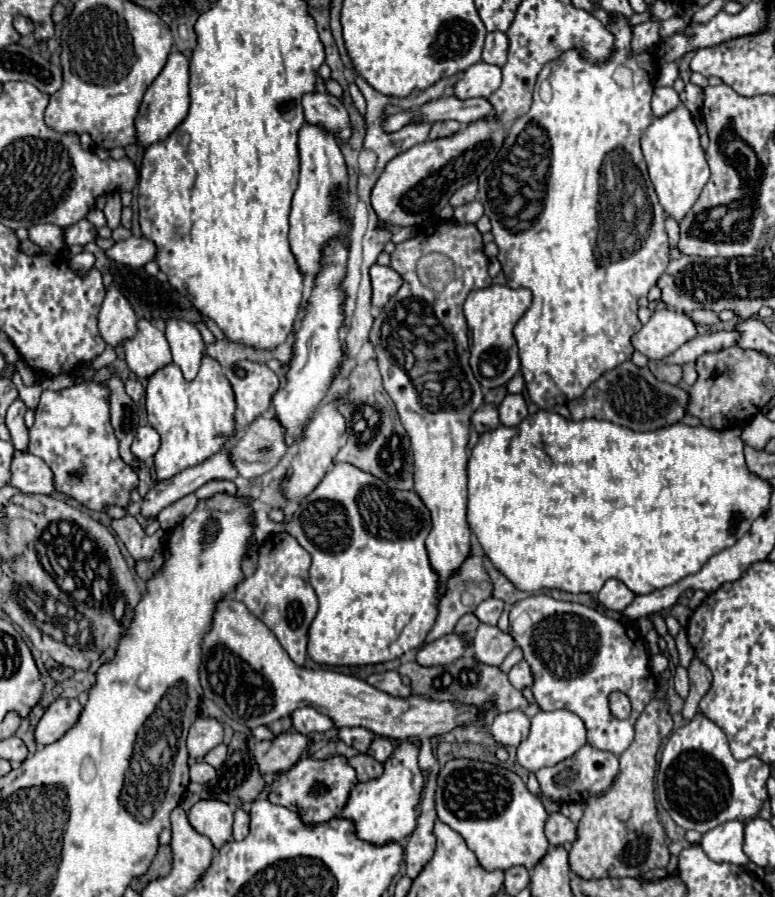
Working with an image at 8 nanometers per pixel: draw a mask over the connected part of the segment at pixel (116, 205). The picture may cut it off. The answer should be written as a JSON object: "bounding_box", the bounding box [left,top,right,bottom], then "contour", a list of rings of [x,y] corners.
{"bounding_box":[104,193,122,229],"contour":[[[108,193],[106,195],[108,203],[104,207],[104,217],[106,217],[106,225],[110,229],[116,229],[120,225],[120,211],[122,211],[122,203],[120,203],[120,193]]]}

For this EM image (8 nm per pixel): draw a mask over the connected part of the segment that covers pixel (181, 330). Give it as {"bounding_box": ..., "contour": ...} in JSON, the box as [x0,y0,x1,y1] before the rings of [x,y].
{"bounding_box":[166,319,204,379],"contour":[[[184,319],[166,321],[166,339],[170,343],[172,361],[182,369],[186,379],[194,379],[204,357],[204,341],[200,331]]]}

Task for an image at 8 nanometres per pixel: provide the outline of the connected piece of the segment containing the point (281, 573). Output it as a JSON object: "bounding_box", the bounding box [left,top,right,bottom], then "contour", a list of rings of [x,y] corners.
{"bounding_box":[234,533,318,667],"contour":[[[278,533],[266,541],[258,551],[258,569],[252,577],[246,577],[236,589],[234,599],[244,603],[252,615],[256,615],[280,641],[290,659],[304,667],[308,627],[318,611],[318,599],[308,579],[310,555],[288,533]]]}

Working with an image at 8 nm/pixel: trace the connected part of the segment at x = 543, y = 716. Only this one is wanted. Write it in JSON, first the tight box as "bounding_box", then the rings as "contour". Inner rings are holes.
{"bounding_box":[518,711,586,771],"contour":[[[540,711],[532,717],[532,727],[526,739],[518,745],[518,763],[526,771],[538,771],[548,765],[556,765],[568,757],[572,757],[582,745],[586,743],[586,731],[584,723],[580,723],[578,715],[572,715],[572,711]]]}

